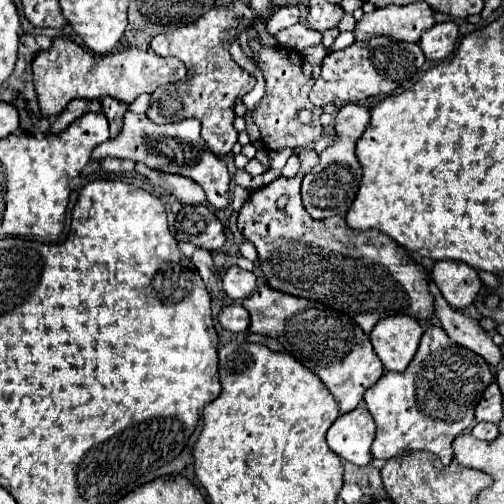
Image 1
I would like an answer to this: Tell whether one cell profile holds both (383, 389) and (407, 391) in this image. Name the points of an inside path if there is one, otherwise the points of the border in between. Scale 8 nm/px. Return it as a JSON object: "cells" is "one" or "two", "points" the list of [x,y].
{"cells":"one","points":[[406,382]]}

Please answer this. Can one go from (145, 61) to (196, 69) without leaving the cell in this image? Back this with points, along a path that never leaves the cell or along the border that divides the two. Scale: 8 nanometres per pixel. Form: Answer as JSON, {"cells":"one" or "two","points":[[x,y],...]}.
{"cells":"two","points":[[150,50],[163,57],[171,56],[179,58],[184,63],[184,66],[187,68],[187,76],[185,77],[183,83]]}

